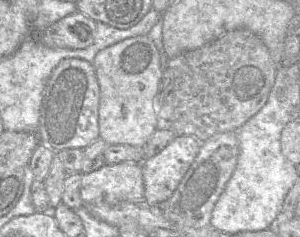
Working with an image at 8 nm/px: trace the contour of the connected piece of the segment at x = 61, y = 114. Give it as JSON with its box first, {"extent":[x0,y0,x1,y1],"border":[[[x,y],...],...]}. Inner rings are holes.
{"extent":[37,59,100,152],"border":[[[63,59],[52,71],[43,92],[37,135],[39,145],[54,152],[84,149],[99,138],[100,90],[93,64],[81,59]]]}

